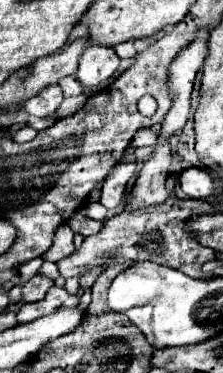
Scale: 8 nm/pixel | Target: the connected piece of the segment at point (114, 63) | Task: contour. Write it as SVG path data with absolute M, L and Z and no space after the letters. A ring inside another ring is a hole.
M88 46L80 58L80 66L76 78L84 86L100 86L112 78L118 70L120 58L116 56L114 48L110 46Z

